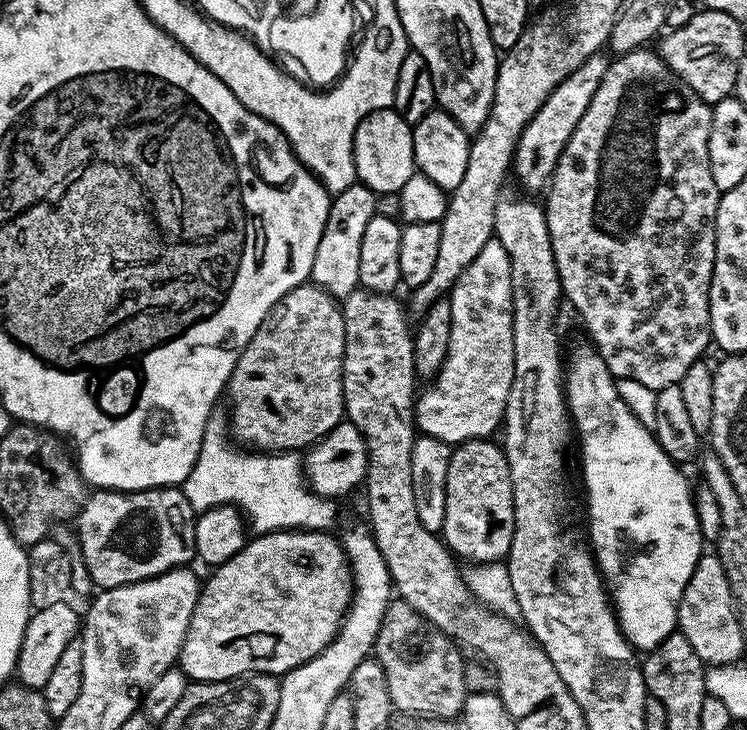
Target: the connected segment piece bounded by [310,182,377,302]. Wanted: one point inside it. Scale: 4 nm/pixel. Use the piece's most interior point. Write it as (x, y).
(336, 261)

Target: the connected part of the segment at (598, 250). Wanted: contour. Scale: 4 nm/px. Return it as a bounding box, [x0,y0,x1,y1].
[543,47,722,390]

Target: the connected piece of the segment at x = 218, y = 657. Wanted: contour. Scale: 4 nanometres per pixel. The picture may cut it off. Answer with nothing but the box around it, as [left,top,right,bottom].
[178,530,352,682]

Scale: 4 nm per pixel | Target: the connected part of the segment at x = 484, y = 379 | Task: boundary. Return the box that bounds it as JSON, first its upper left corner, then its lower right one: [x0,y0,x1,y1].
[414,238,514,446]

